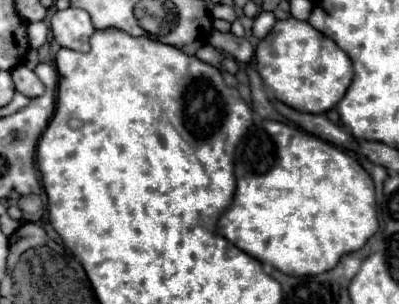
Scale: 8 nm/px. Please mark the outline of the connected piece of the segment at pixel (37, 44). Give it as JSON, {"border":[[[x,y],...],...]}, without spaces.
{"border":[[[31,22],[29,24],[29,40],[31,40],[31,48],[41,48],[47,40],[47,26],[45,22]]]}

